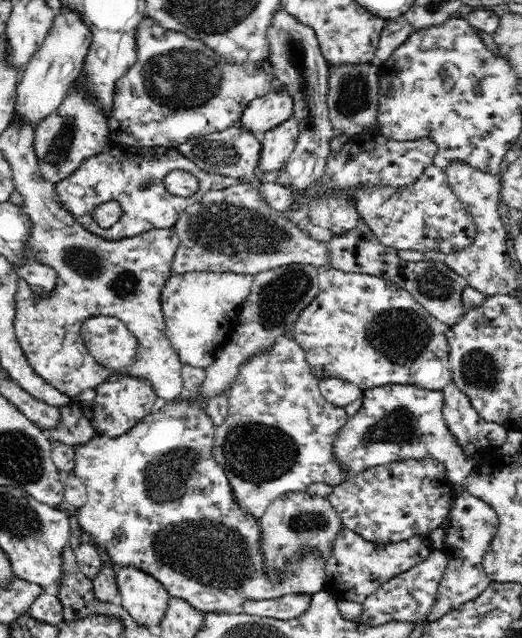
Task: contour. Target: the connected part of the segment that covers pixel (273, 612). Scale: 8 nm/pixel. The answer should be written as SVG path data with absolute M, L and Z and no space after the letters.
M289 594L279 599L249 602L245 612L275 619L295 619L310 609L313 599L313 594Z

